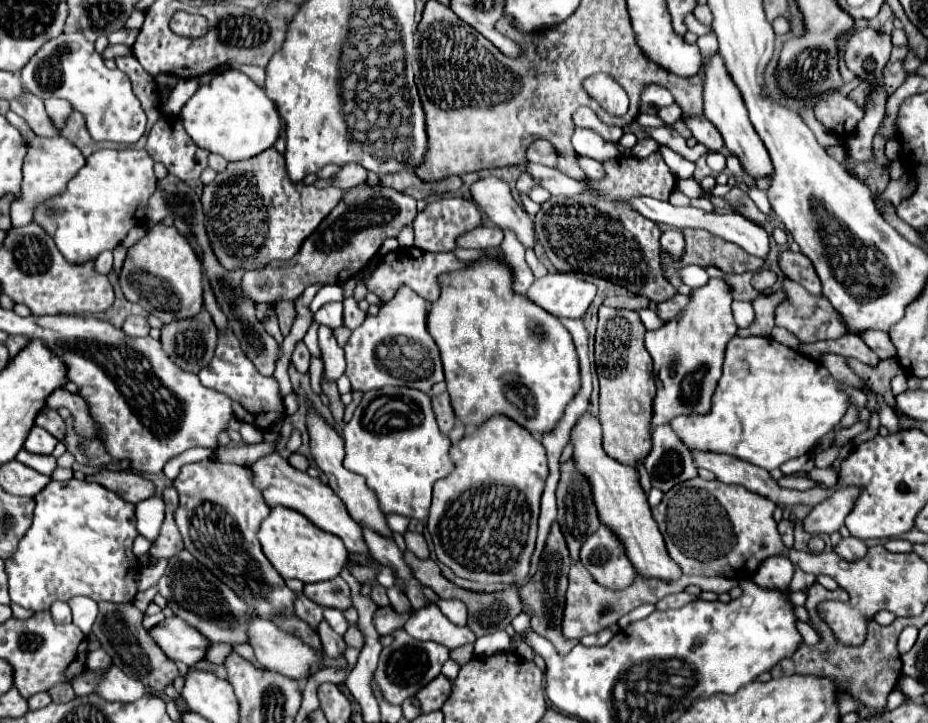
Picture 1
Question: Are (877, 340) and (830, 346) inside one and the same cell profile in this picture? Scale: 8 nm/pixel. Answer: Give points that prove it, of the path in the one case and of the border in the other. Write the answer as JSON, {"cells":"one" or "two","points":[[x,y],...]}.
{"cells":"two","points":[[860,335],[861,339],[865,342],[865,345],[867,345],[869,349],[872,349],[880,357],[880,360]]}

